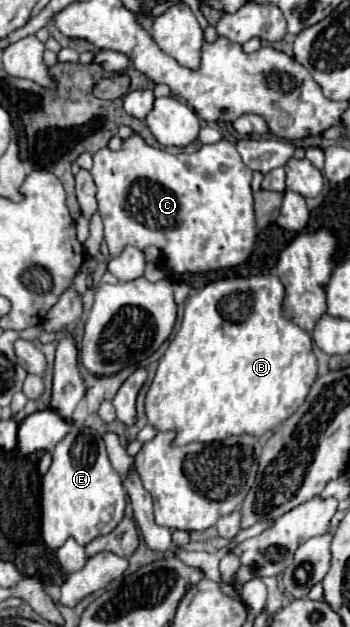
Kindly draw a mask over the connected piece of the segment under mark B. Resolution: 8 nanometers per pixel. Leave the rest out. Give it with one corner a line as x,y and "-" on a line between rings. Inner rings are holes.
273,273
237,279
219,279
189,297
177,335
159,361
157,375
147,391
145,411
157,431
175,431
175,445
193,441
209,443
249,433
263,435
297,411
305,401
315,377
317,359
309,333
283,315
285,287

